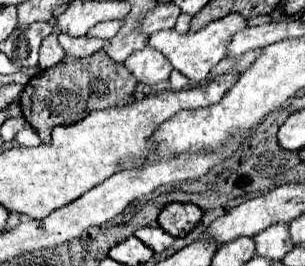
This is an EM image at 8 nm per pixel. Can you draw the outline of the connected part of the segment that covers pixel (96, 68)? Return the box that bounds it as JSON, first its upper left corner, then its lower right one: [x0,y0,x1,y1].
[20,50,136,142]

